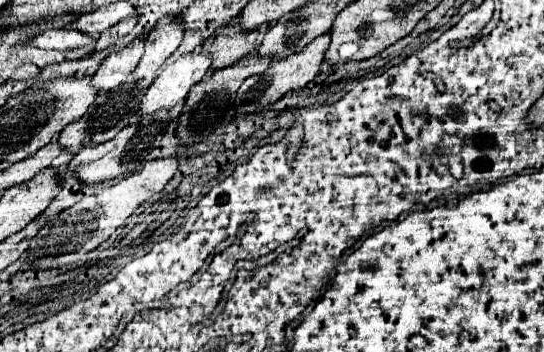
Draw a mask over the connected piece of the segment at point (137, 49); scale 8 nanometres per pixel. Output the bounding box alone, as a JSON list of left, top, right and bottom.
[92,35,144,94]

